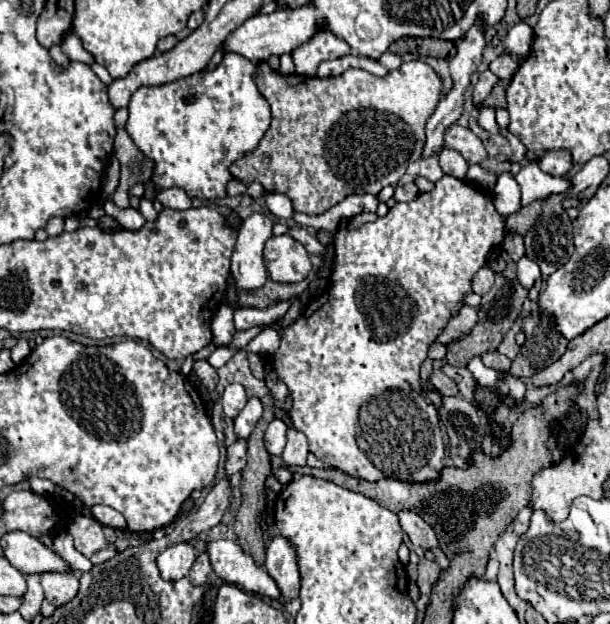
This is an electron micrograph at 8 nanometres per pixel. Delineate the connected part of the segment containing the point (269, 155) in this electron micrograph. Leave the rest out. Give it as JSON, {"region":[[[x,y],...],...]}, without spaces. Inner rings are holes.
{"region":[[[422,60],[404,62],[384,78],[356,68],[332,78],[282,76],[262,62],[258,66],[256,84],[270,102],[272,124],[254,152],[230,166],[230,174],[244,184],[260,182],[264,188],[272,186],[272,190],[266,192],[286,194],[294,210],[304,214],[324,214],[350,194],[376,194],[384,186],[396,186],[408,164],[420,158],[424,148],[424,124],[442,96],[442,78]]]}

